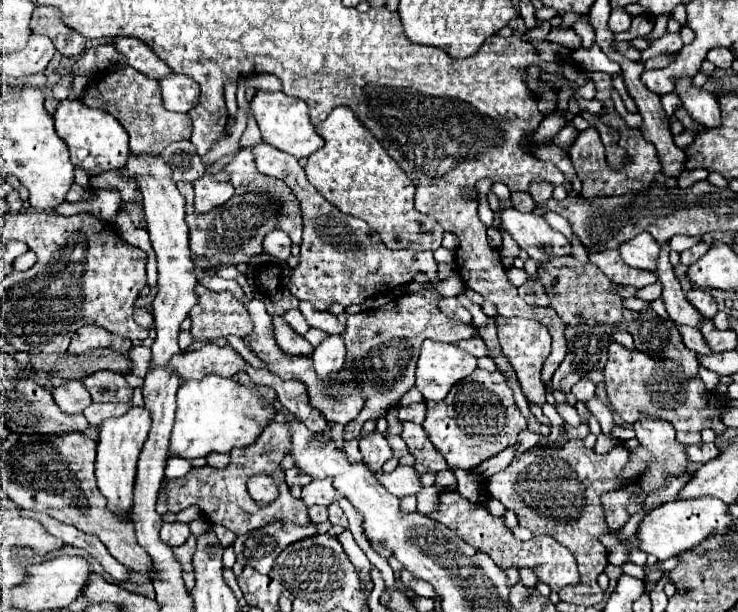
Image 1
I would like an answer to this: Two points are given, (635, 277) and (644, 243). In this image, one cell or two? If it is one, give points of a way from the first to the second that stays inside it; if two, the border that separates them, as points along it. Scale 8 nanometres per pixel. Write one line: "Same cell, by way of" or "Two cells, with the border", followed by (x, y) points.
Two cells, with the border (619, 250), (622, 259), (624, 260), (624, 263), (626, 263), (626, 265), (629, 265), (631, 268), (657, 272)

